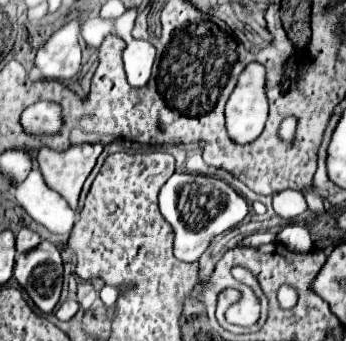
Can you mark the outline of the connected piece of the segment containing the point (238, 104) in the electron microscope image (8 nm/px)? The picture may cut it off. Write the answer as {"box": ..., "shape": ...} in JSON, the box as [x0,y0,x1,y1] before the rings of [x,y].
{"box":[225,63,267,143],"shape":[[[249,63],[239,75],[239,83],[231,93],[225,107],[225,129],[233,143],[253,143],[267,121],[267,95],[265,95],[265,67]]]}

